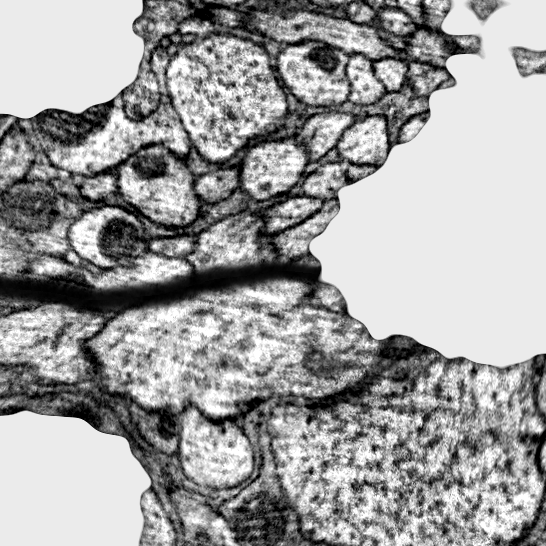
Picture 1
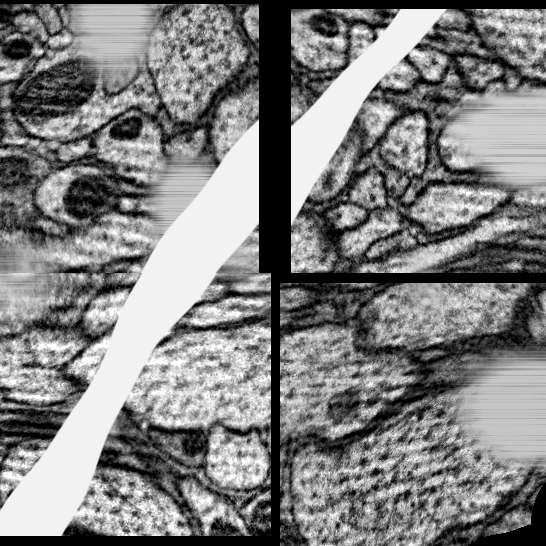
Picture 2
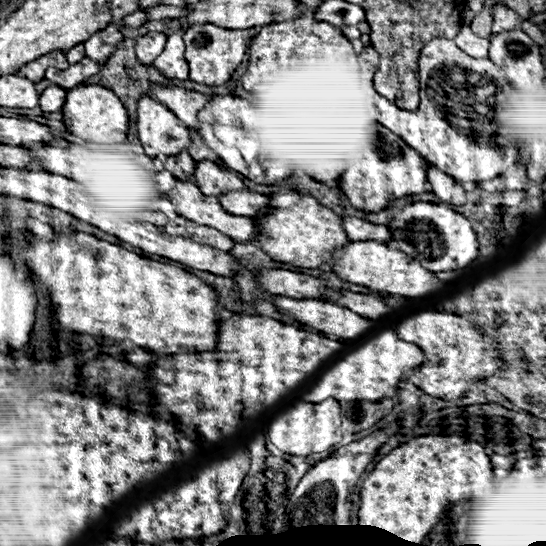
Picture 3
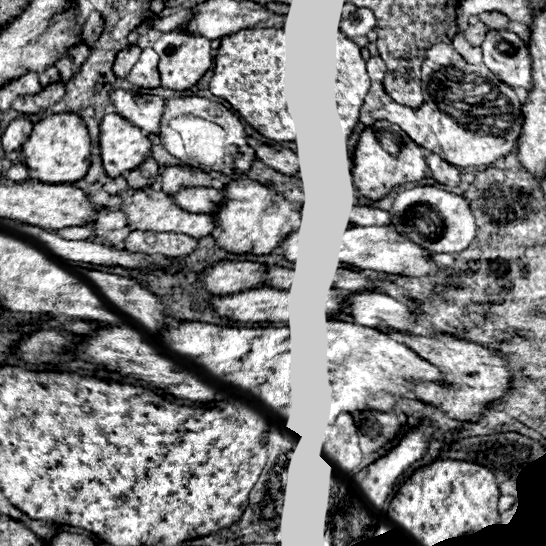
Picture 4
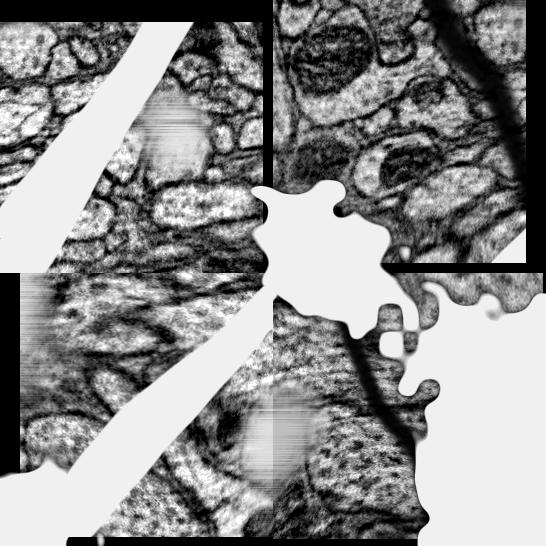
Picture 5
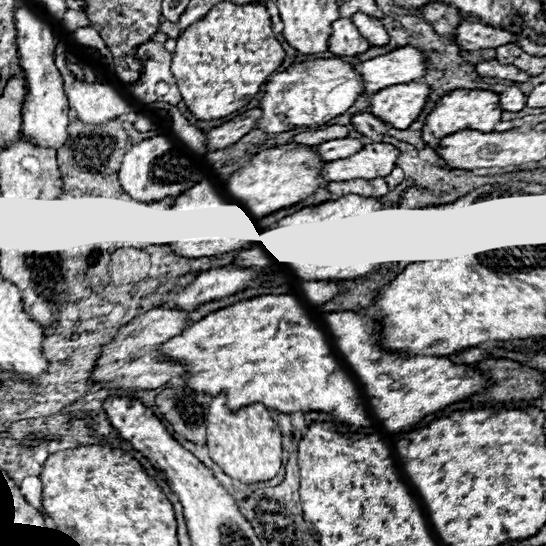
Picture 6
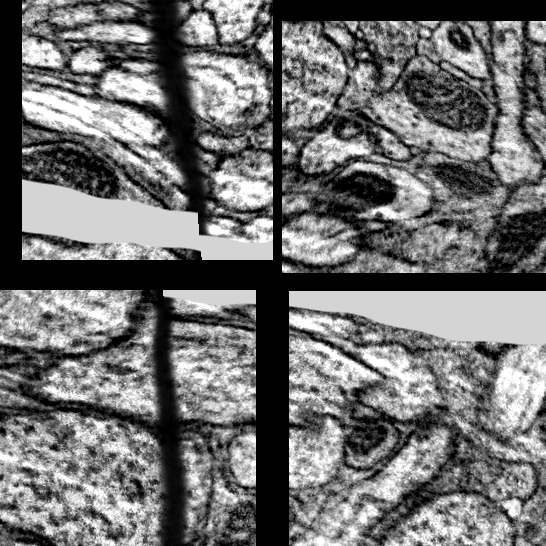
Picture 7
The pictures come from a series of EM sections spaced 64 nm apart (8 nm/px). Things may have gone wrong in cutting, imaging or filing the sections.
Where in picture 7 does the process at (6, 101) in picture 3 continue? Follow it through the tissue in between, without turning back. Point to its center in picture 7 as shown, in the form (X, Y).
(37, 53)

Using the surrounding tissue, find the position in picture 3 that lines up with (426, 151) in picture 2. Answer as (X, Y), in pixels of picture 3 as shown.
(145, 132)

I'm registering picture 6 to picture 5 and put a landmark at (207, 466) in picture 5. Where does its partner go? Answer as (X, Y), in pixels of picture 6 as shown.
(170, 444)

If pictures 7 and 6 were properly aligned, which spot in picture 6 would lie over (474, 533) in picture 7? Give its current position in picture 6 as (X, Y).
(81, 475)

